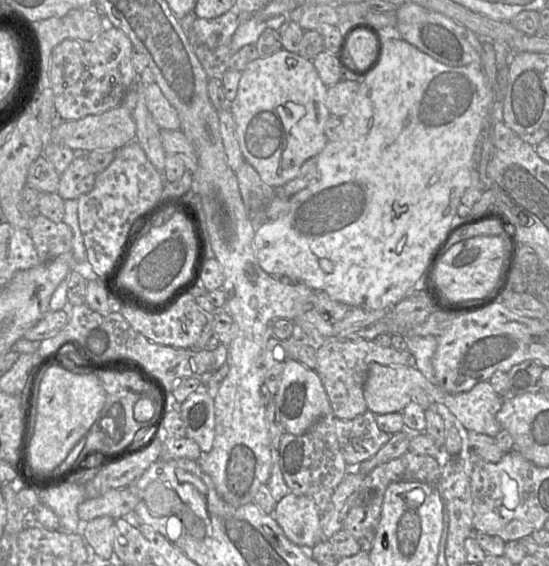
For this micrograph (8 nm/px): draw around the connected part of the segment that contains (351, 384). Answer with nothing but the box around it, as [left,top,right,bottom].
[315,338,416,420]

